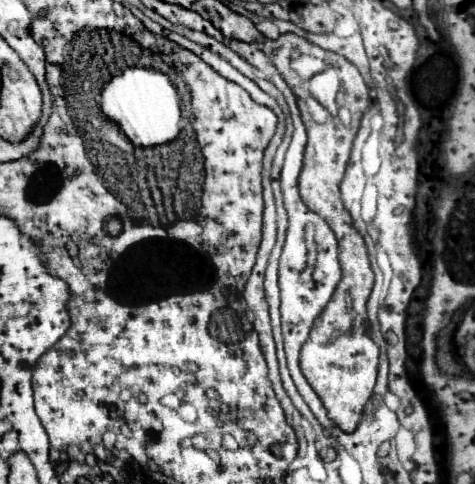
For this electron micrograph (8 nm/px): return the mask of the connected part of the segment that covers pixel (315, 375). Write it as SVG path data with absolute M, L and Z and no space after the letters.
M298 104L298 106L302 112L302 122L308 132L304 164L298 178L298 190L304 204L316 214L320 214L334 230L338 240L338 260L342 266L342 280L336 286L328 302L328 308L324 308L322 314L316 318L310 330L310 336L300 350L300 368L304 370L308 384L316 390L316 394L320 394L320 400L324 402L328 418L344 432L354 432L362 418L364 404L372 396L376 372L378 372L376 368L378 348L366 336L366 328L368 328L366 300L374 286L374 272L370 268L366 244L362 236L356 232L356 228L352 226L352 218L340 198L340 182L344 178L352 140L358 132L360 122L352 122L350 128L346 128L336 118L330 118L330 122L326 124L316 124L312 122L306 110L306 104Z

